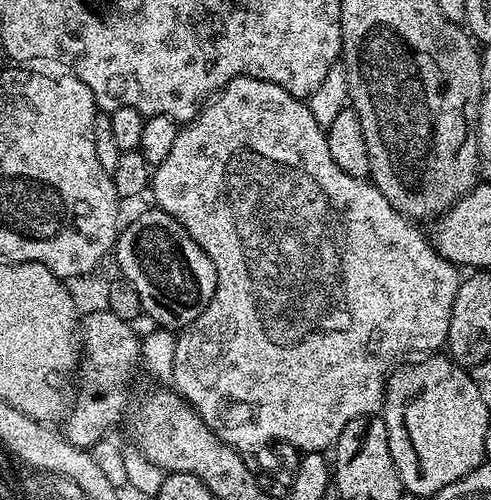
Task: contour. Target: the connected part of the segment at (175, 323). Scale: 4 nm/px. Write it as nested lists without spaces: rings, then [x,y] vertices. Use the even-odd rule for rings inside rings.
[[[158,207],[149,208],[149,212],[138,213],[119,229],[114,245],[119,275],[138,290],[145,317],[157,320],[159,327],[183,330],[200,317],[210,298],[214,298],[214,262],[175,218]]]

